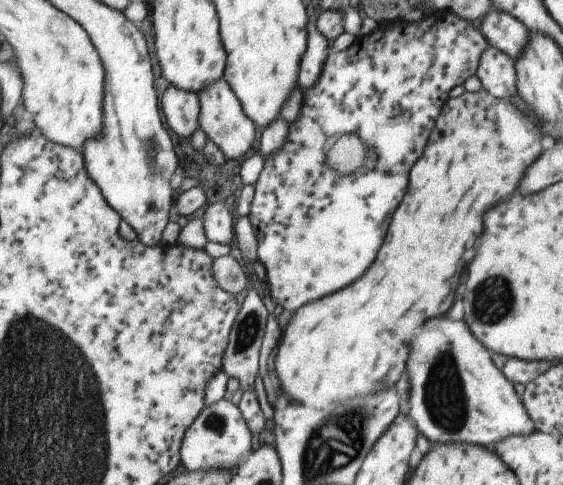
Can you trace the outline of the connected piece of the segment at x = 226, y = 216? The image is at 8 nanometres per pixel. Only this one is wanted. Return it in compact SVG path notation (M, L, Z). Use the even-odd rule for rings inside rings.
M218 202L208 206L203 214L204 232L208 242L229 244L235 236L235 220L233 208L226 202Z

